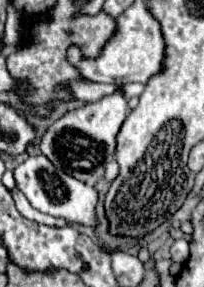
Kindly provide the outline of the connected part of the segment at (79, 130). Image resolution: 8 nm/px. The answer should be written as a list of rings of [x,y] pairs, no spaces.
[[[121,88],[109,96],[103,96],[97,102],[85,104],[61,116],[55,124],[51,124],[41,138],[41,152],[61,170],[75,176],[81,182],[95,184],[105,174],[105,164],[115,160],[115,138],[121,130],[129,112],[127,98]]]

